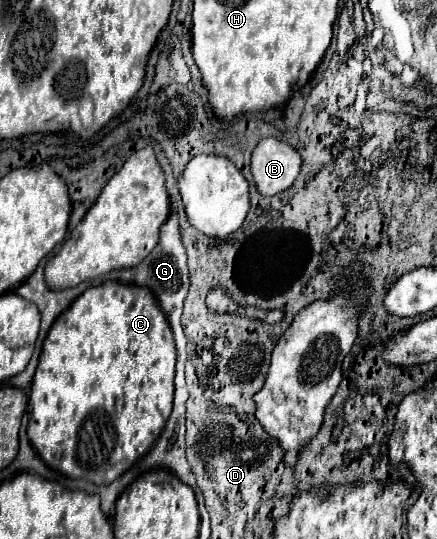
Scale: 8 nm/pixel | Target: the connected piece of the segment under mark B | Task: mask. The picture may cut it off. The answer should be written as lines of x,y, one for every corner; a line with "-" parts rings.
276,138
258,142
250,162
258,192
262,196
274,196
288,190
300,172
300,162
300,154

